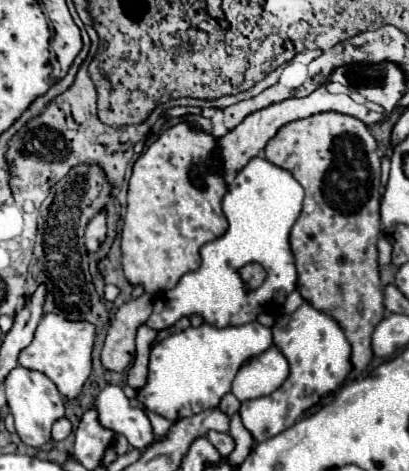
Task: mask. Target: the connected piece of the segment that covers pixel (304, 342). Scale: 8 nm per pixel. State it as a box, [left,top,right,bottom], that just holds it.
[239,302,353,442]

